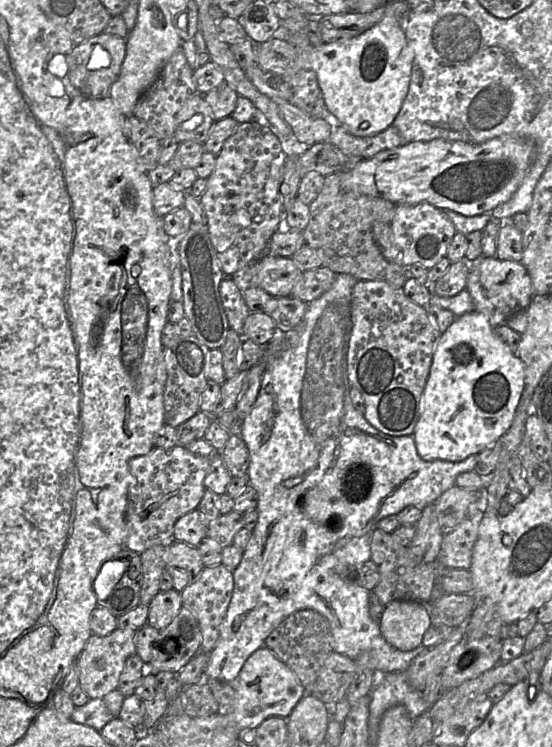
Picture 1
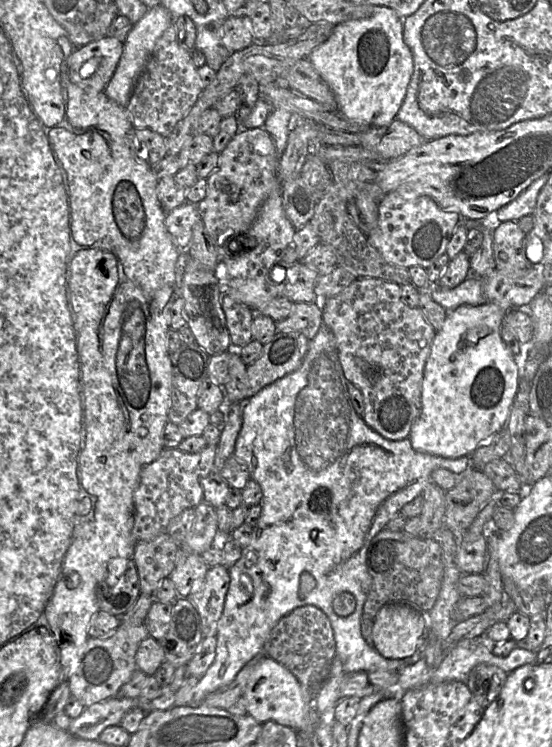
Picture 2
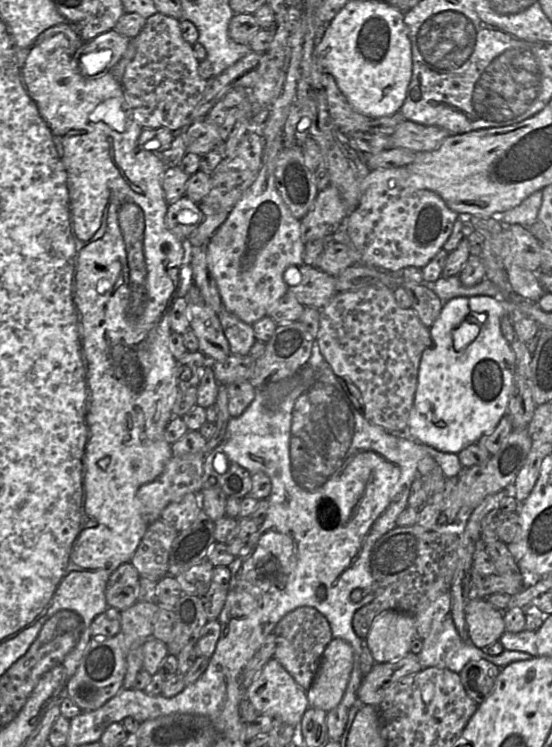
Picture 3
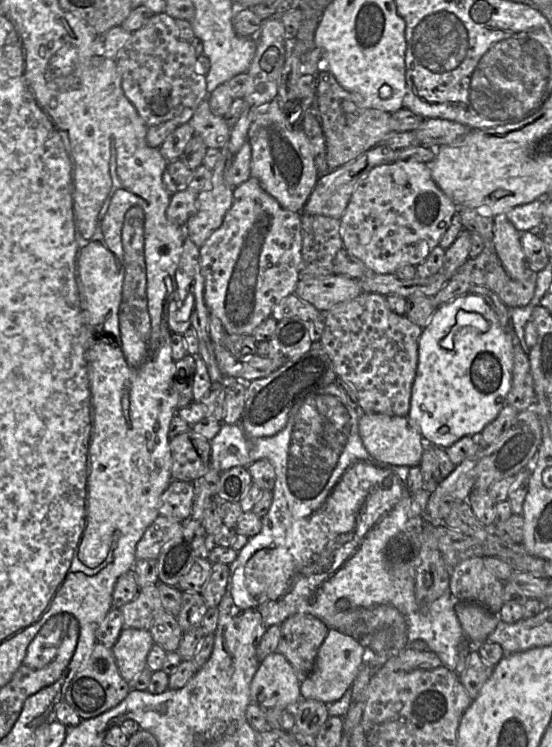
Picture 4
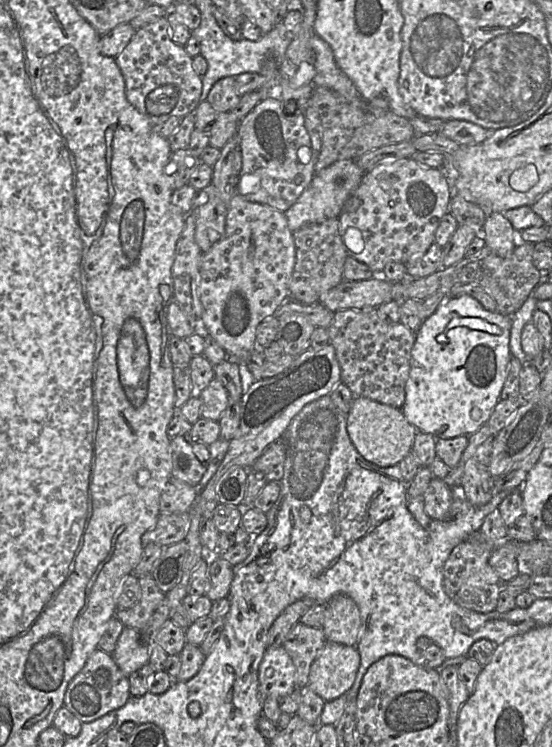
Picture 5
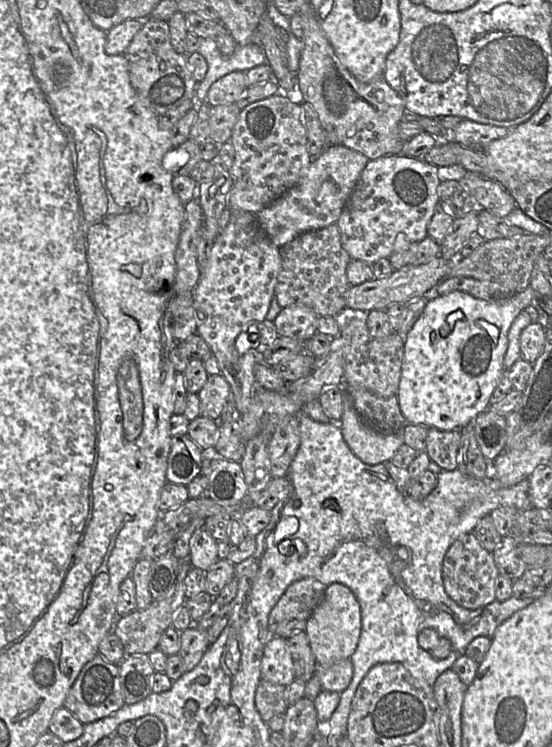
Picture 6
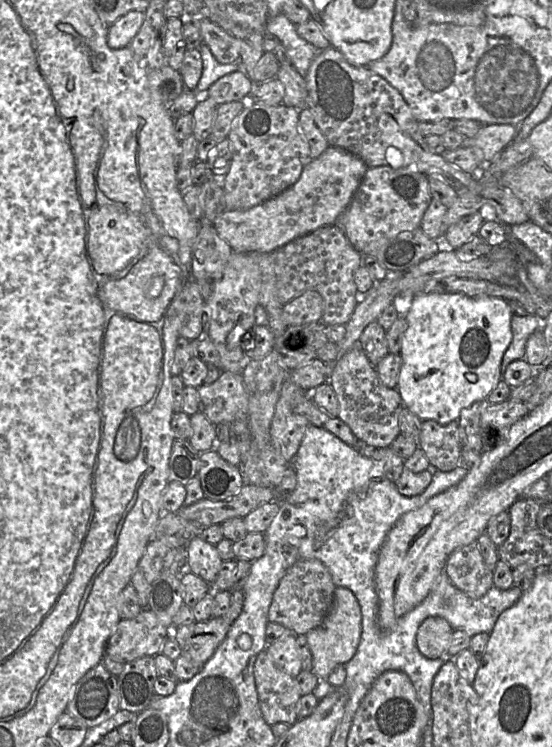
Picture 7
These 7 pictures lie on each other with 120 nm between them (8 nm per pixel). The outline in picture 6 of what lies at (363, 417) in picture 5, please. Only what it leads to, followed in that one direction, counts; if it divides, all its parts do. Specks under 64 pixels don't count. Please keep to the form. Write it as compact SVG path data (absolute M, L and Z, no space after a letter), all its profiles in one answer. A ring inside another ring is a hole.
M346 392L339 426L351 451L368 465L391 461L400 446L404 444L401 432L383 433L364 423L354 407L352 397Z

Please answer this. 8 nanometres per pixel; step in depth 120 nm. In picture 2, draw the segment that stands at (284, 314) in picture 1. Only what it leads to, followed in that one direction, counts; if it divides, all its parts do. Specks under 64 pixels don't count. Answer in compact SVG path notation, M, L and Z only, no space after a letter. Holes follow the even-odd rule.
M296 302L290 315L276 322L277 332L297 331L309 340L315 337L322 324L322 307L319 302Z

